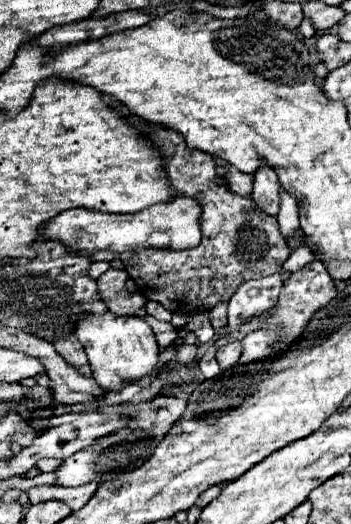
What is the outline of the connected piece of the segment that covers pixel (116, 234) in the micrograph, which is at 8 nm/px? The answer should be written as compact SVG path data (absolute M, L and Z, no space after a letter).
M177 196L171 202L159 202L135 214L105 214L89 208L65 210L53 220L49 220L49 224L43 224L39 234L41 240L57 240L67 248L67 252L87 256L87 258L101 250L125 252L141 246L185 250L201 242L199 216L201 216L201 208L199 202L195 202L195 198Z

